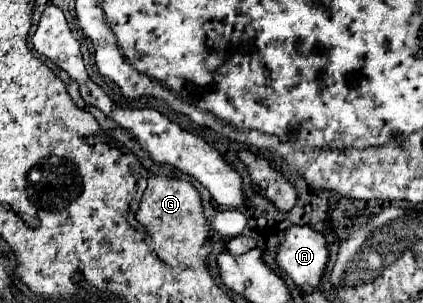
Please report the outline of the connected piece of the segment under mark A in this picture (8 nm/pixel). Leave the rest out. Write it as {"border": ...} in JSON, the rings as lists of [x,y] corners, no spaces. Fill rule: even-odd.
{"border":[[[293,226],[287,230],[277,250],[279,266],[295,280],[297,286],[319,286],[329,258],[329,244],[323,234],[309,226]]]}

